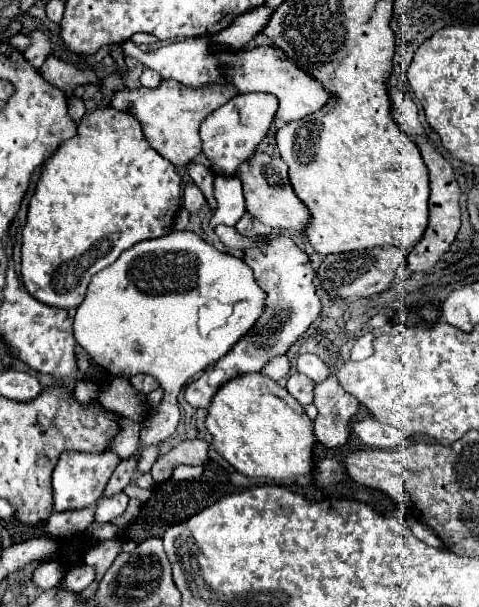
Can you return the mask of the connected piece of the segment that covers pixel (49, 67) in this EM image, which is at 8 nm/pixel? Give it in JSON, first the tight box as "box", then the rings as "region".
{"box":[40,55,102,97],"region":[[[48,55],[48,59],[46,59],[46,63],[42,65],[40,73],[44,75],[44,79],[46,79],[48,83],[58,85],[60,89],[64,89],[64,93],[66,93],[68,97],[72,97],[72,89],[74,89],[76,85],[84,85],[84,83],[88,83],[90,79],[92,80],[91,82],[94,83],[101,83],[102,81],[94,71],[87,69],[80,71],[80,69],[76,69],[74,65],[70,65],[70,63],[66,63],[66,61],[58,59],[56,55]]]}

